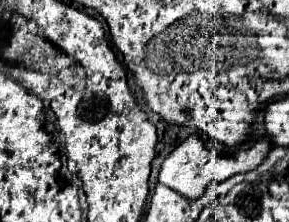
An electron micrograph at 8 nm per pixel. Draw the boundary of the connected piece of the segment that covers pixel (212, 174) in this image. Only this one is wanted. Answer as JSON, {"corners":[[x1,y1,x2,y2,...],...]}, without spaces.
{"corners":[[189,136,187,140,183,140,163,162,161,174,159,174,159,184,179,192,181,196,185,196,187,200,197,200,205,194,205,188,213,182,223,182,235,174,243,174,243,172,251,172,255,170,269,154,269,150,273,148,271,142,255,142,251,148,247,150,237,150,231,156,215,156,201,138,197,136]]}

